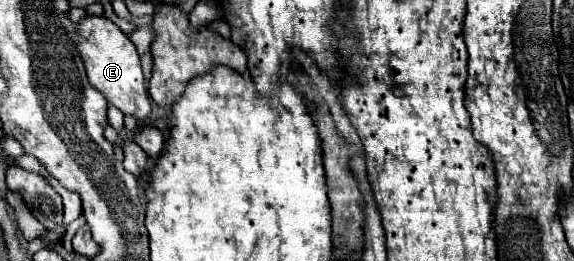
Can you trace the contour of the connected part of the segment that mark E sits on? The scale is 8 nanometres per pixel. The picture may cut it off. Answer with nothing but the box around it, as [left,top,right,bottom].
[75,16,151,120]

